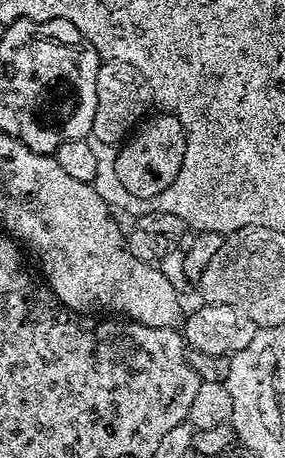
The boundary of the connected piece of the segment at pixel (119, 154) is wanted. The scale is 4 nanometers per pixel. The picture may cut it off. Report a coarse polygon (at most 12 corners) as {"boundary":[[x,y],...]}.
{"boundary":[[165,112],[118,146],[121,187],[159,197],[177,179],[187,132]]}

